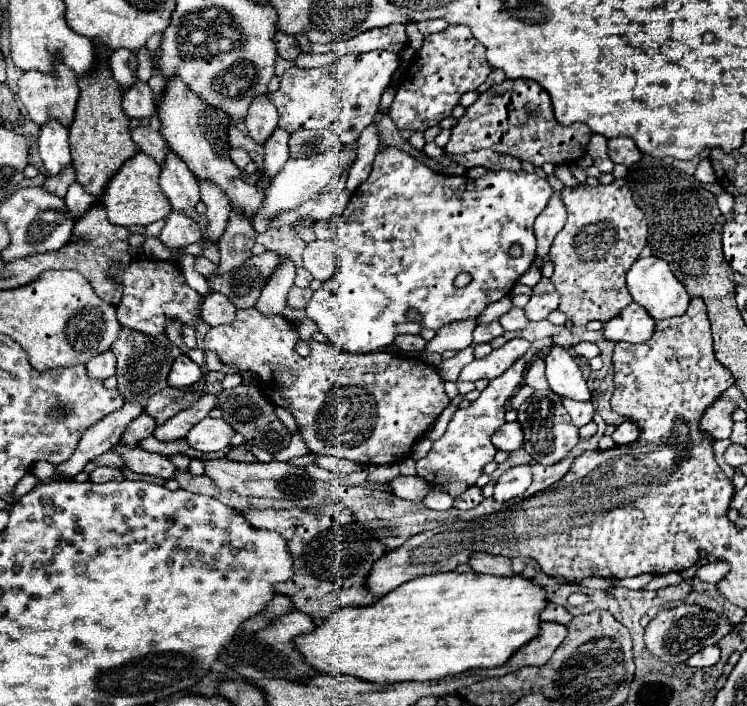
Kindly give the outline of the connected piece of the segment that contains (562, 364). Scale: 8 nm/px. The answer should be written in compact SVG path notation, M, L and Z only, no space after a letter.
M553 345L547 359L547 381L549 387L561 395L561 397L569 397L575 401L589 401L591 393L589 387L581 375L579 365L575 363L575 359L567 353L565 347L561 345Z

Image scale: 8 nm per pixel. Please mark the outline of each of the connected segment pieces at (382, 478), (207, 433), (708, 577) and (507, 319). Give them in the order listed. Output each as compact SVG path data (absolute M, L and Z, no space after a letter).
M389 465L389 467L371 467L371 475L369 475L369 483L381 483L385 487L387 493L393 493L389 481L395 479L399 475L399 465Z
M205 417L197 425L193 425L185 437L189 447L201 453L215 453L229 447L229 441L233 437L233 427L225 423L223 419Z
M715 561L715 563L707 563L707 565L697 567L695 577L699 577L701 581L707 581L707 583L717 583L719 579L723 579L723 575L725 575L727 571L729 571L729 565L727 565L727 563Z
M513 307L509 313L505 313L505 315L499 319L499 323L503 325L505 331L519 331L519 329L523 329L523 327L529 323L529 319L527 319L527 315L525 315L523 309Z

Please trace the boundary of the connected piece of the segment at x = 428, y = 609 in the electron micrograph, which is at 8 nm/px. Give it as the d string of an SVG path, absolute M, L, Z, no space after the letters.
M437 573L403 583L397 591L367 607L339 607L313 633L295 639L307 663L327 675L353 675L365 681L433 681L477 667L501 667L513 653L541 633L541 613L549 605L547 591L523 575L495 577L481 573Z

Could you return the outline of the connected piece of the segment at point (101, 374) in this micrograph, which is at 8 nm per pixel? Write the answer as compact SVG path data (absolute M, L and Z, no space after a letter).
M107 351L105 355L93 357L85 367L87 367L87 375L89 377L105 381L111 375L115 375L115 355L111 351Z

